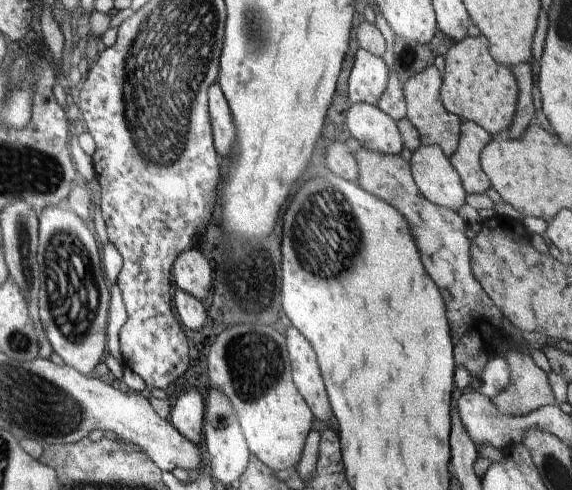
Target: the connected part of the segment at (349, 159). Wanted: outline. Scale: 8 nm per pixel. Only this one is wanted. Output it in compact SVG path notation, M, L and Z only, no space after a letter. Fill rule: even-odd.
M336 137L324 149L324 163L328 171L338 175L340 179L346 179L350 183L358 181L358 165L356 165L354 153L350 153L344 143L338 143Z

